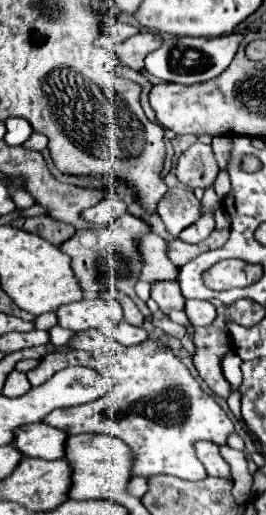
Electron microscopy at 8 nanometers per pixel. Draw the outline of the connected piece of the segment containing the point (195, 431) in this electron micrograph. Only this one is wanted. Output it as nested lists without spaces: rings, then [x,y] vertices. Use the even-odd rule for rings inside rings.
[[[100,330],[76,332],[66,346],[70,348],[68,352],[52,352],[28,372],[30,384],[40,386],[68,366],[86,366],[100,372],[108,392],[90,404],[50,412],[44,420],[46,424],[68,434],[104,432],[122,438],[134,450],[134,458],[138,458],[134,462],[134,476],[168,474],[182,480],[202,480],[208,476],[204,464],[196,458],[194,444],[208,440],[222,446],[234,432],[234,424],[218,402],[202,392],[196,378],[170,348],[156,340],[144,340],[138,346],[126,348]]]

